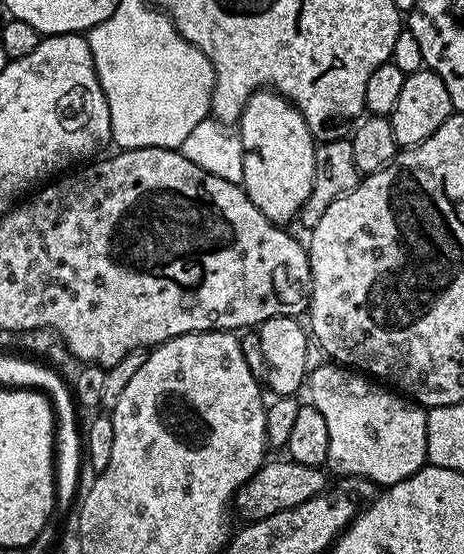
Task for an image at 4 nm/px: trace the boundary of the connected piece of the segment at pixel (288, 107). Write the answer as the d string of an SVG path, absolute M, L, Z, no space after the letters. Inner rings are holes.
M262 89L256 91L242 109L239 134L243 151L243 177L240 186L244 187L247 197L255 205L255 209L259 209L259 213L266 215L273 223L289 225L292 219L294 222L300 216L301 207L313 188L317 152L314 132L310 131L299 109L289 100L272 89Z

